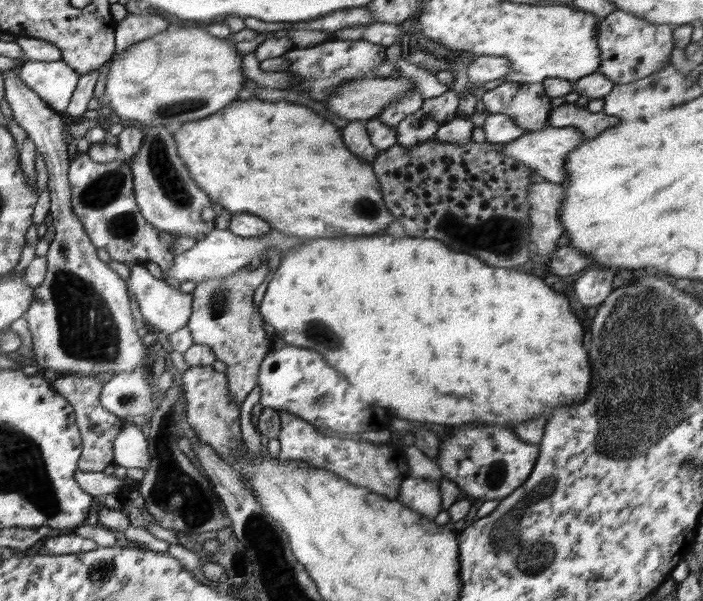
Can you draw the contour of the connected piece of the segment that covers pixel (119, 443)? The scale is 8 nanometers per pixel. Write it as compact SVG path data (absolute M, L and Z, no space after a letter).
M126 422L113 444L114 464L124 468L146 469L150 464L147 438L142 429L134 423Z

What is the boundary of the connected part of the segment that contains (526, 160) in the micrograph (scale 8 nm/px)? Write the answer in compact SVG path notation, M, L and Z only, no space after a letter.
M546 127L538 132L526 132L517 140L503 143L501 152L514 161L528 165L530 171L544 180L552 183L563 184L567 179L566 175L566 156L578 146L584 143L584 137L578 129L574 128L551 128Z

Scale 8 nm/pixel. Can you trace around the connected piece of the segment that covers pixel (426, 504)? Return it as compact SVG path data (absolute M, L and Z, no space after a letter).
M406 477L398 491L396 500L410 510L434 520L441 510L440 481L427 478Z

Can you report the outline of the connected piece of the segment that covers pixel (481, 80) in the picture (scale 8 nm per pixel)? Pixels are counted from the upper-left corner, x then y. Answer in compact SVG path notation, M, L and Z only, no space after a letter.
M480 55L470 61L468 78L471 86L480 86L498 80L511 71L511 62L503 56Z

